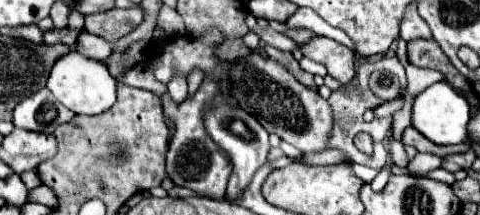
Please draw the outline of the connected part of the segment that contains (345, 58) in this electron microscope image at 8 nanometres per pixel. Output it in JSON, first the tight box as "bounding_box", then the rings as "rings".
{"bounding_box":[301,34,355,84],"rings":[[[313,34],[313,38],[301,46],[301,52],[303,56],[323,64],[329,76],[341,84],[349,84],[355,78],[355,52],[337,40]]]}

